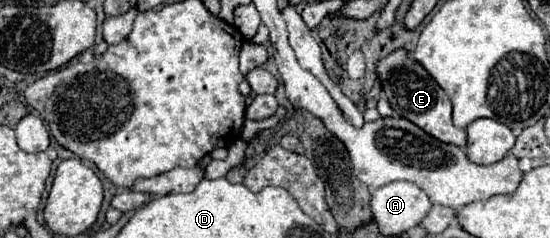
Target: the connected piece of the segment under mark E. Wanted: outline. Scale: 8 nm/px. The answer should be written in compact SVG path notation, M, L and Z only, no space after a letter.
M400 49L400 51L390 53L388 57L384 57L378 63L376 71L380 75L382 89L388 95L392 109L400 117L412 121L414 125L418 125L420 129L424 129L426 133L430 133L434 139L438 139L442 143L466 147L466 143L468 143L466 131L454 127L454 123L452 123L452 103L450 103L448 95L414 59L410 59L410 55L406 51Z

